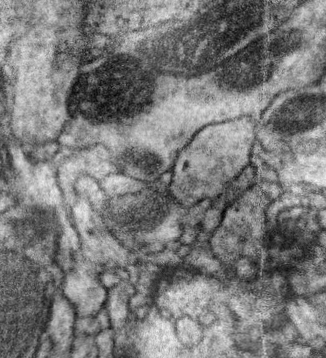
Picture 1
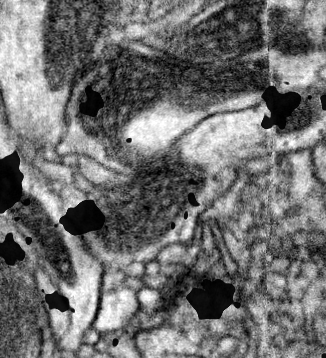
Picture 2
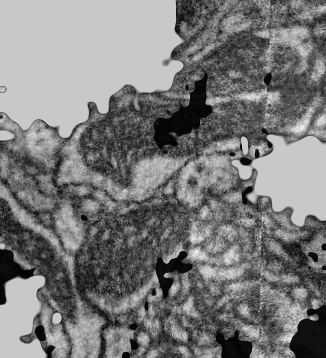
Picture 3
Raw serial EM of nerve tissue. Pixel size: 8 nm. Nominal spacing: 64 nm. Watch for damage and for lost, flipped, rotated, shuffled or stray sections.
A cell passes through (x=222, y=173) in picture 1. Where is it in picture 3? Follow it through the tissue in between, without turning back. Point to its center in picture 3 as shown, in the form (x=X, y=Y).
(x=200, y=177)

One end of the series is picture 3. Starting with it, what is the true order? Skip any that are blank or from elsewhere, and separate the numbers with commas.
3, 2, 1

